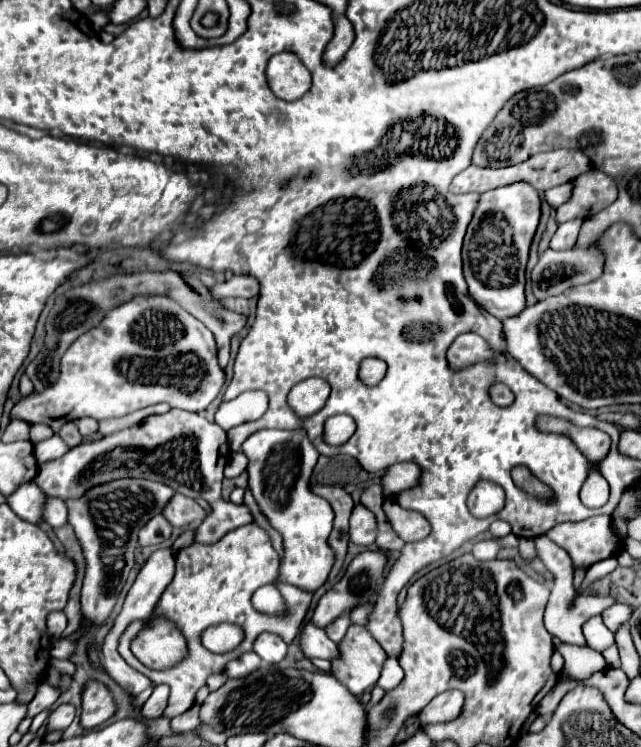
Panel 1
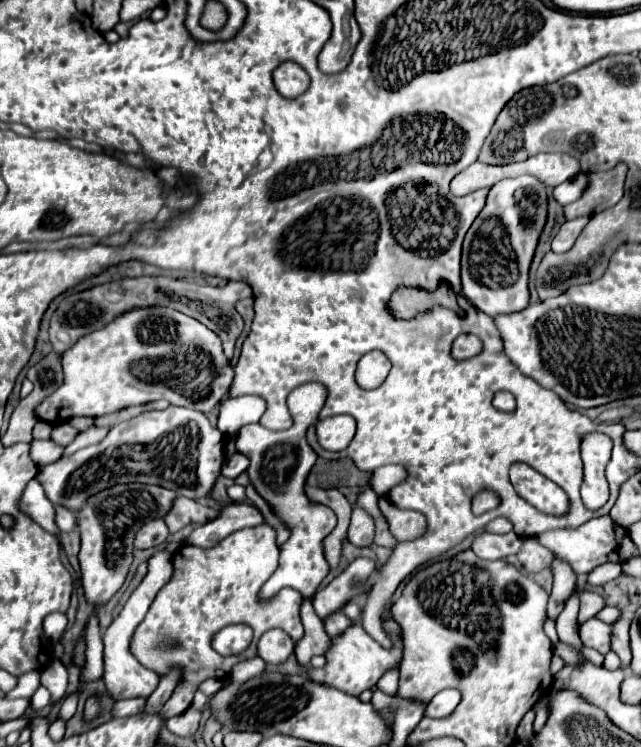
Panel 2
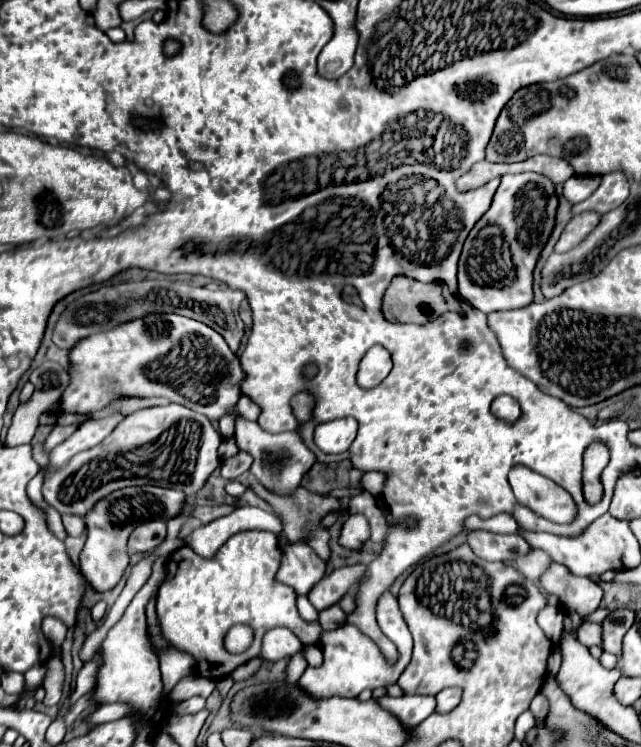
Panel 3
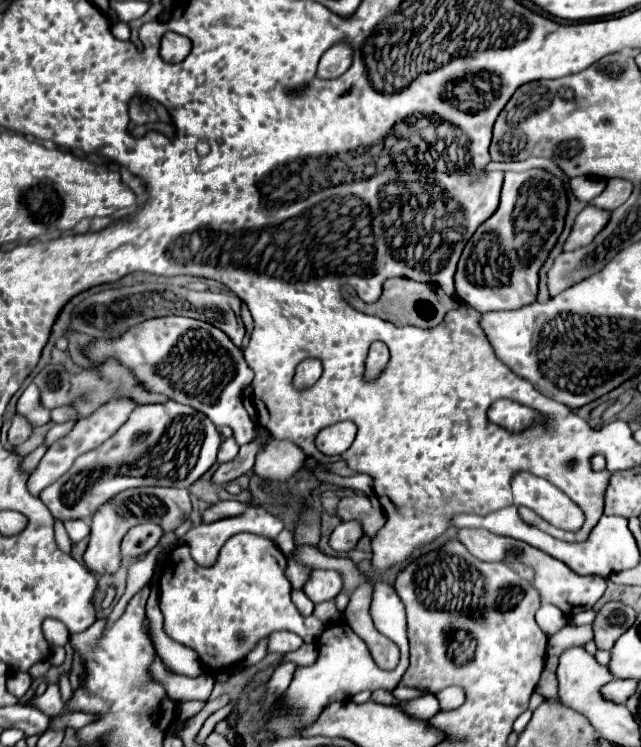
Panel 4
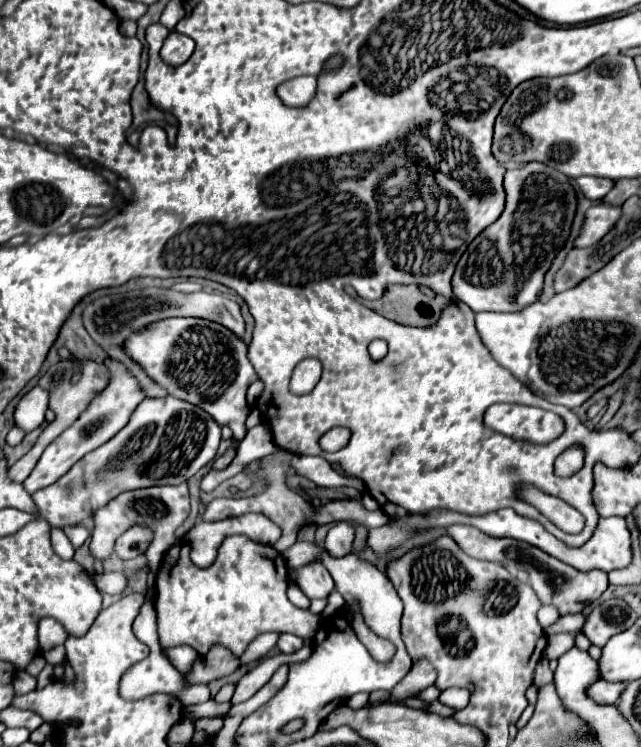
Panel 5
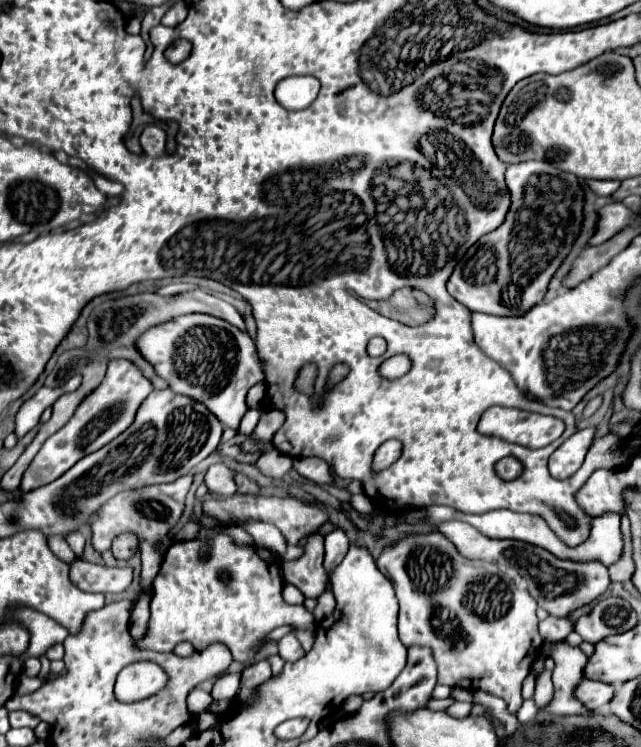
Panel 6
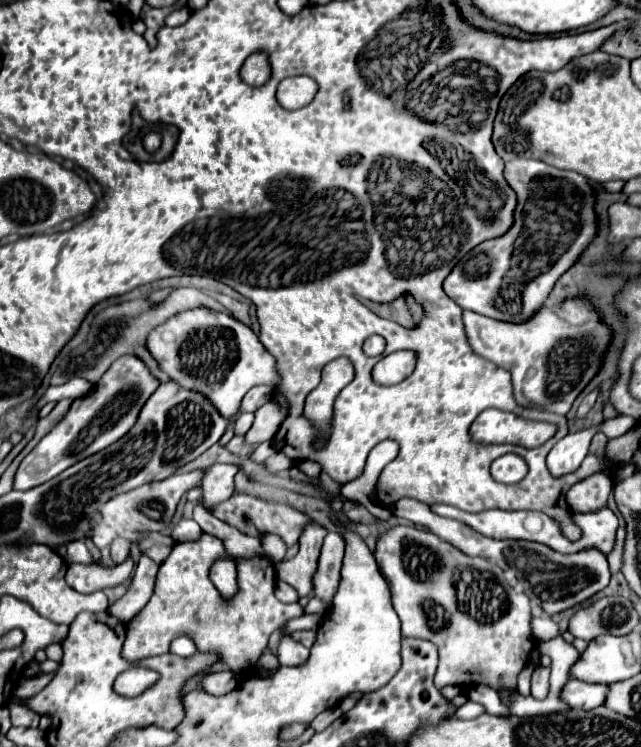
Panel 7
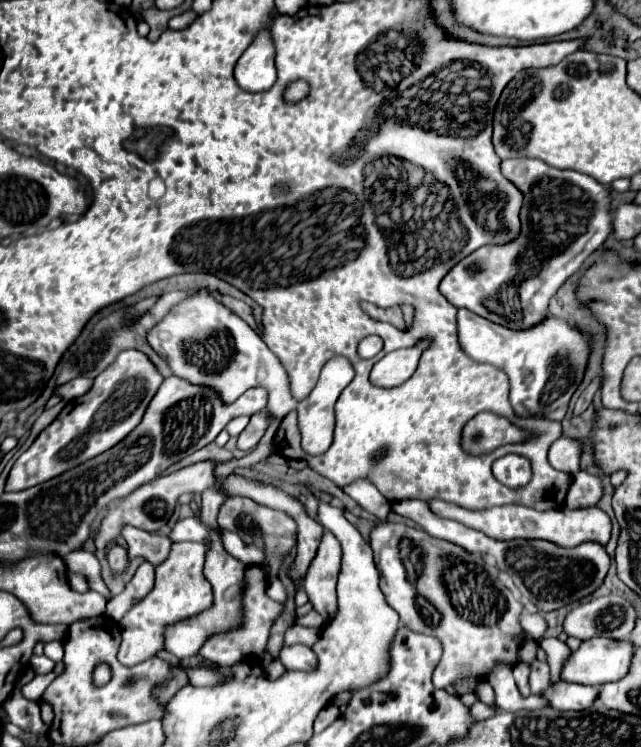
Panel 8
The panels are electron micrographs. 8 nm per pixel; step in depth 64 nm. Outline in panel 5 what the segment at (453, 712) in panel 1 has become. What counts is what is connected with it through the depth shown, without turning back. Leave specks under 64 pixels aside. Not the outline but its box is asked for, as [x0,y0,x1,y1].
[438,688,470,708]

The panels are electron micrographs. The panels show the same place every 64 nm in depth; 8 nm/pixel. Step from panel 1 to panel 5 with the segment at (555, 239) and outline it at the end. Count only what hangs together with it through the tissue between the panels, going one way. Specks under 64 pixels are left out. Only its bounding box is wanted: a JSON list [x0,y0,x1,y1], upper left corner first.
[576,204,622,248]

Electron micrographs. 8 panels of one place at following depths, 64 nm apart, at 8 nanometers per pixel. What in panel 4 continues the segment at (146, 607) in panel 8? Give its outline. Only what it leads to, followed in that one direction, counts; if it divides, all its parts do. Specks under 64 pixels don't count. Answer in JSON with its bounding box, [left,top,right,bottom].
[159,534,325,670]

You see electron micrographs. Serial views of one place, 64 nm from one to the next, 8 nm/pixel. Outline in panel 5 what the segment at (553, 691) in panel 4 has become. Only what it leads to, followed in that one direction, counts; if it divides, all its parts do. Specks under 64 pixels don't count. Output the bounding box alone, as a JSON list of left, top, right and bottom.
[534,658,552,686]

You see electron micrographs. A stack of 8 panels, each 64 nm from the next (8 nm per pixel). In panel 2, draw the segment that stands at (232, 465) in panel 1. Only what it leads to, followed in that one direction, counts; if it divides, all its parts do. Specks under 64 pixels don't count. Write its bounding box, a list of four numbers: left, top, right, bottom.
[222,452,248,478]

